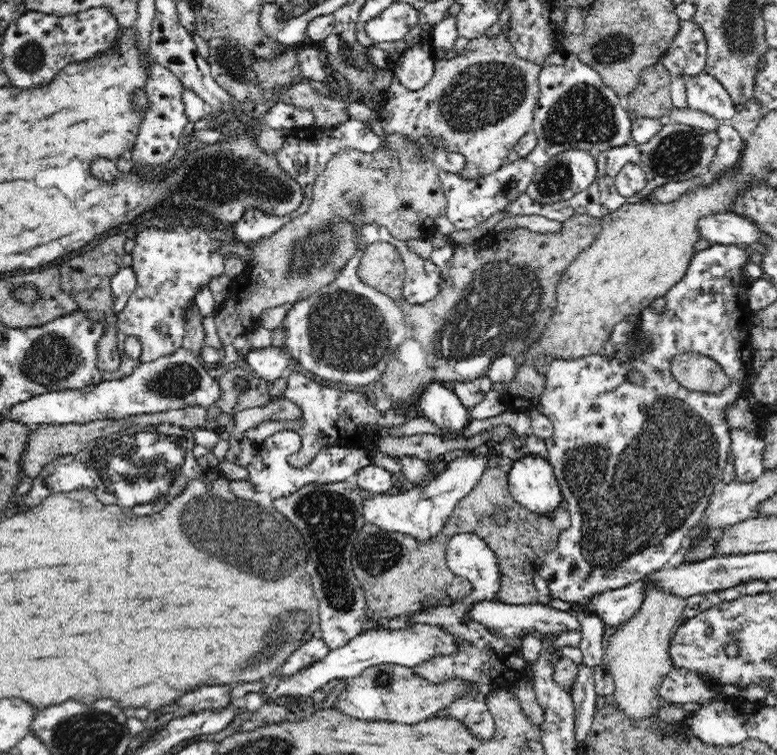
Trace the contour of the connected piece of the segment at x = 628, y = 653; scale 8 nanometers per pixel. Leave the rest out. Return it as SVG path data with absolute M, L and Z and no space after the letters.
M650 586L643 592L642 606L638 612L617 627L608 638L602 664L614 679L615 690L610 701L632 721L658 714L663 705L659 688L663 678L673 669L669 653L670 638L682 618L686 600L662 590L662 587Z

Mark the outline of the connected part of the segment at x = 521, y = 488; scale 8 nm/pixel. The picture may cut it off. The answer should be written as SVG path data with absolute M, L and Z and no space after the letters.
M526 455L511 464L507 481L516 502L530 511L551 515L564 505L552 465L540 456Z

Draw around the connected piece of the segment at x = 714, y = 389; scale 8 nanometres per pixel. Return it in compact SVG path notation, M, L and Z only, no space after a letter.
M697 352L674 356L670 371L674 379L690 391L718 394L731 383L714 359Z

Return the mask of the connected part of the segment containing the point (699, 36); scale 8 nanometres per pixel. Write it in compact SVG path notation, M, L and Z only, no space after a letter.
M692 19L679 22L679 30L668 50L662 54L660 63L672 78L689 78L704 72L707 44L705 34Z

